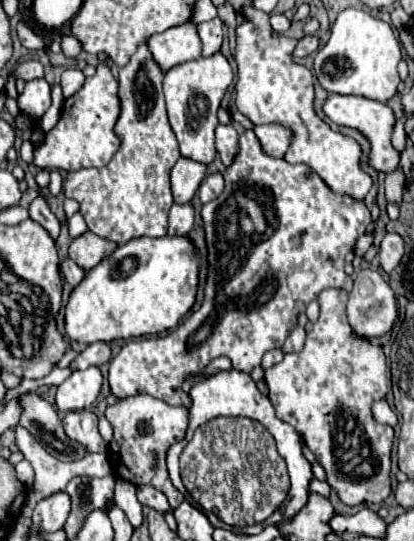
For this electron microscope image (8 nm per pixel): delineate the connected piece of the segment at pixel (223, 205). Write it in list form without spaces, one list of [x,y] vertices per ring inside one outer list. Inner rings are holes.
[[[252,131],[240,135],[240,149],[232,165],[224,171],[224,181],[226,187],[222,195],[202,207],[208,247],[208,277],[202,305],[170,335],[134,339],[120,349],[108,369],[110,389],[118,399],[152,395],[168,405],[190,407],[190,395],[182,389],[190,375],[202,373],[206,365],[220,355],[226,355],[234,369],[252,373],[268,349],[284,345],[284,339],[298,323],[298,315],[306,311],[306,305],[312,299],[330,287],[344,291],[350,291],[352,287],[352,277],[344,273],[344,257],[354,249],[354,243],[370,223],[370,211],[364,201],[332,193],[308,165],[284,165],[284,159],[264,155]],[[268,207],[274,207],[276,213],[270,217],[272,225],[264,217]]]

